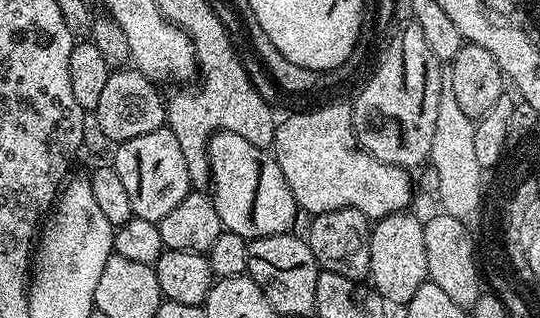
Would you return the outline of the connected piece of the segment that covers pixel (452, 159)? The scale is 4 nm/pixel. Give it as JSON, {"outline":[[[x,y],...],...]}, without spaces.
{"outline":[[[447,74],[441,77],[439,118],[435,118],[435,134],[431,138],[428,163],[435,165],[439,174],[442,213],[460,220],[476,213],[483,195],[480,186],[480,166],[475,158],[475,122],[460,109],[455,98],[455,90],[451,86],[451,78]]]}

